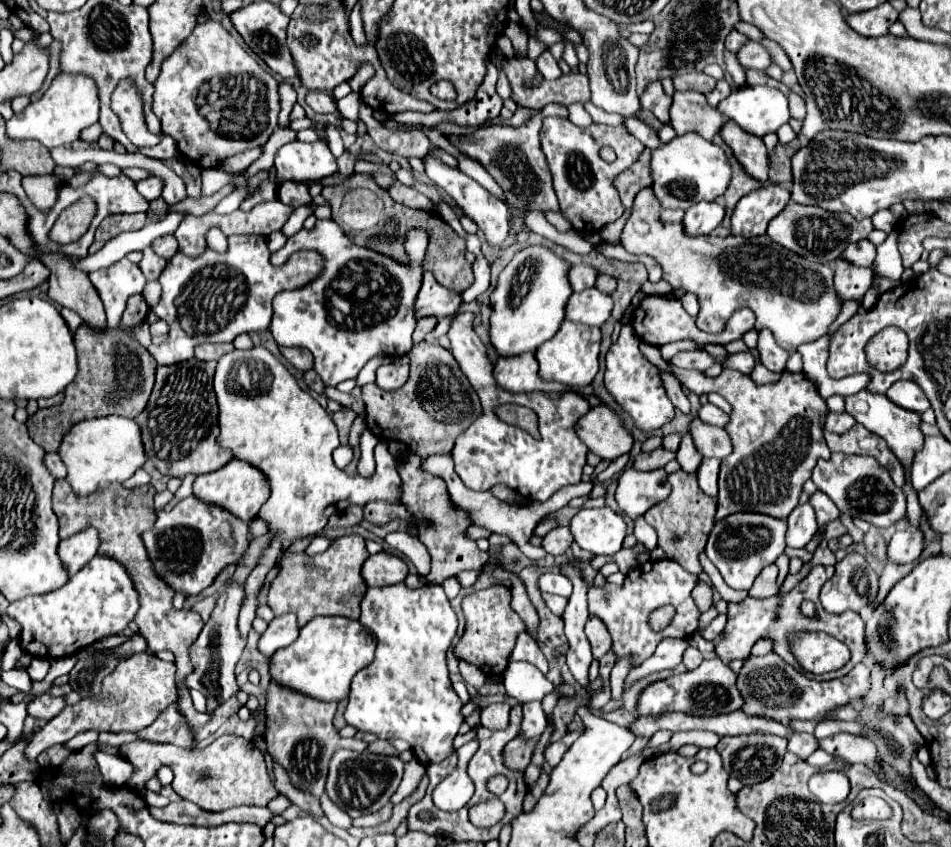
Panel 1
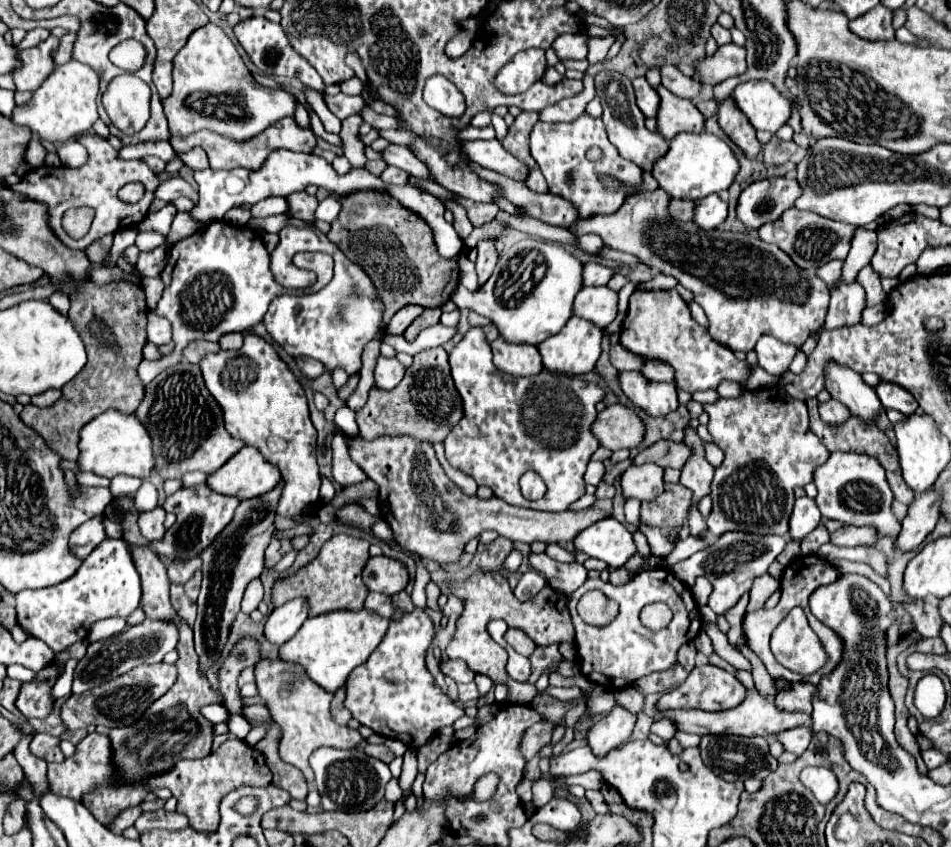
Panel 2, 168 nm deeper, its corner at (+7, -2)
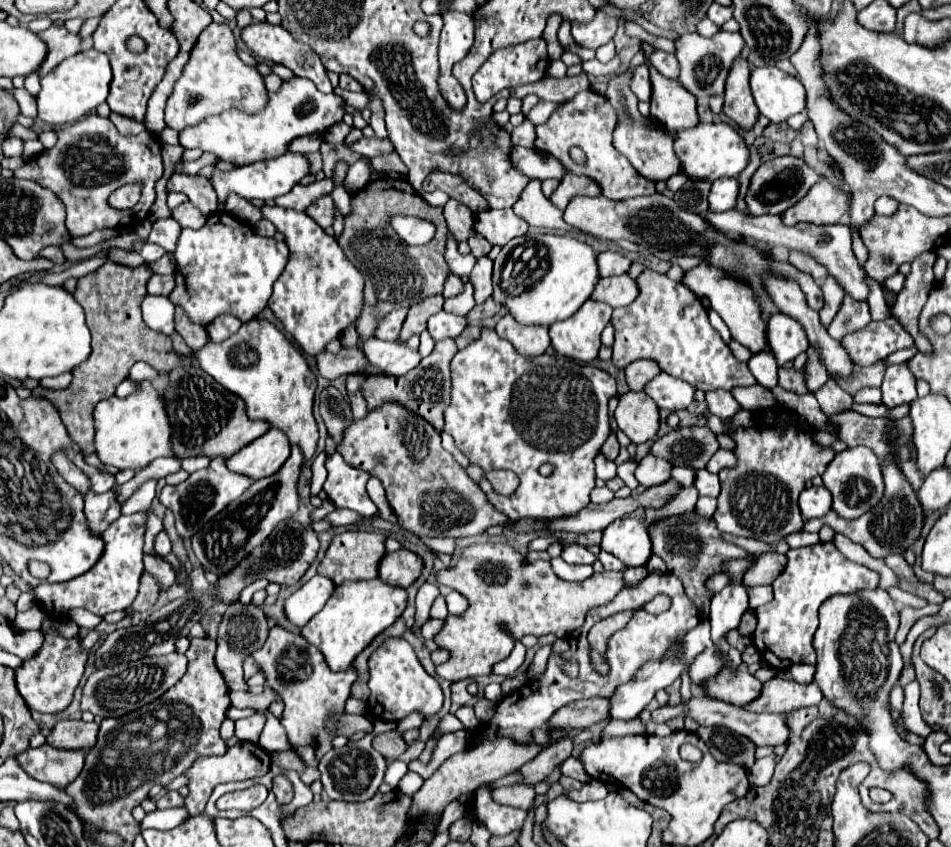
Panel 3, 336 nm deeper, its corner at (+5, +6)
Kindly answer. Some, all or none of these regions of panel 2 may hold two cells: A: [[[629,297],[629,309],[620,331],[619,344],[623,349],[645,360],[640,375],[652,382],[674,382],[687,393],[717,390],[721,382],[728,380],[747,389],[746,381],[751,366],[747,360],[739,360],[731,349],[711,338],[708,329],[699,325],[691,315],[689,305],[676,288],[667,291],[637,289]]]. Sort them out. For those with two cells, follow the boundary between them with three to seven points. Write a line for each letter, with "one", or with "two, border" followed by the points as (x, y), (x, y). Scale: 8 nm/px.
A: two, border (645, 362), (654, 359), (663, 360), (673, 370), (674, 381)

